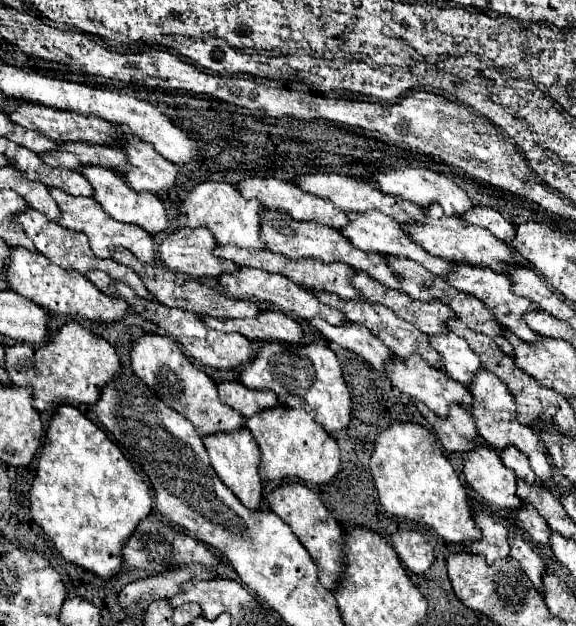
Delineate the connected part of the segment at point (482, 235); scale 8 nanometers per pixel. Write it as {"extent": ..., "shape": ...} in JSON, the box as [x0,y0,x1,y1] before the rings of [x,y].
{"extent":[400,202,516,272],"shape":[[[434,202],[430,206],[424,208],[426,220],[424,224],[400,224],[402,230],[406,230],[406,234],[418,242],[426,252],[430,252],[432,256],[444,258],[448,262],[472,262],[472,264],[484,264],[484,266],[492,266],[494,270],[506,272],[506,266],[516,266],[514,264],[514,252],[498,242],[498,238],[494,238],[488,230],[482,230],[480,226],[468,224],[466,220],[458,218],[458,216],[446,216],[442,214],[442,208]]]}

